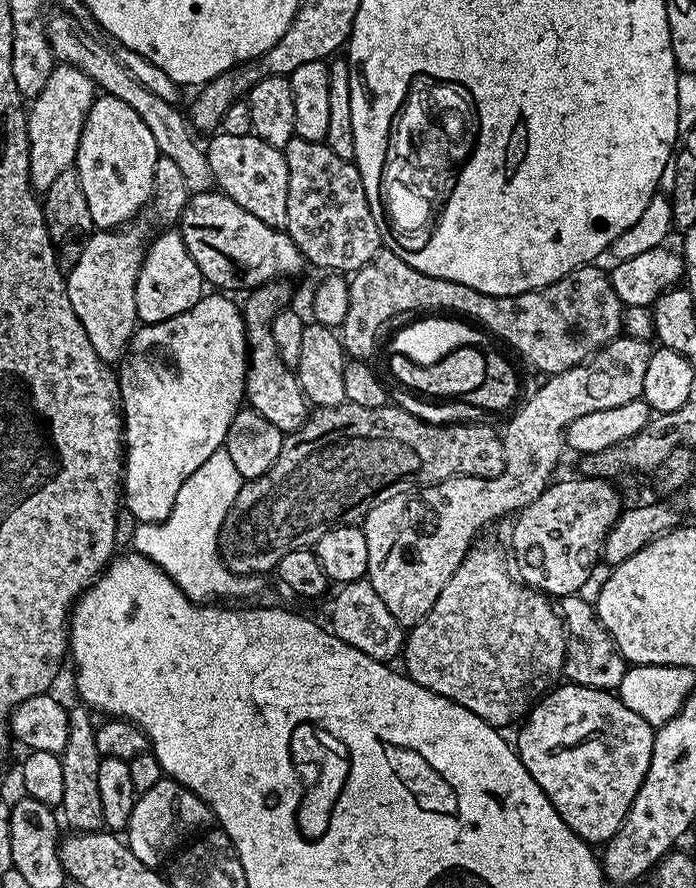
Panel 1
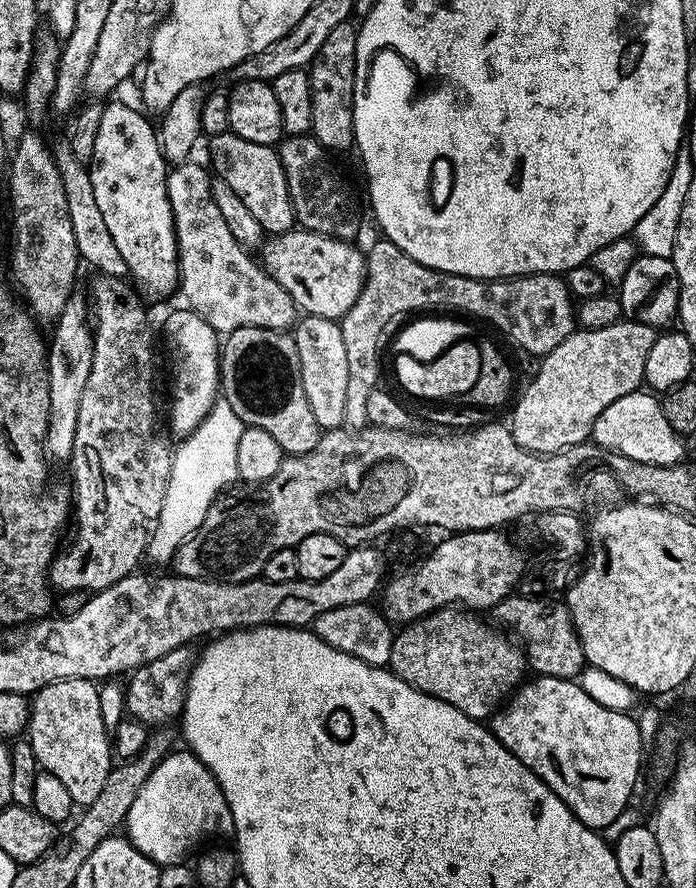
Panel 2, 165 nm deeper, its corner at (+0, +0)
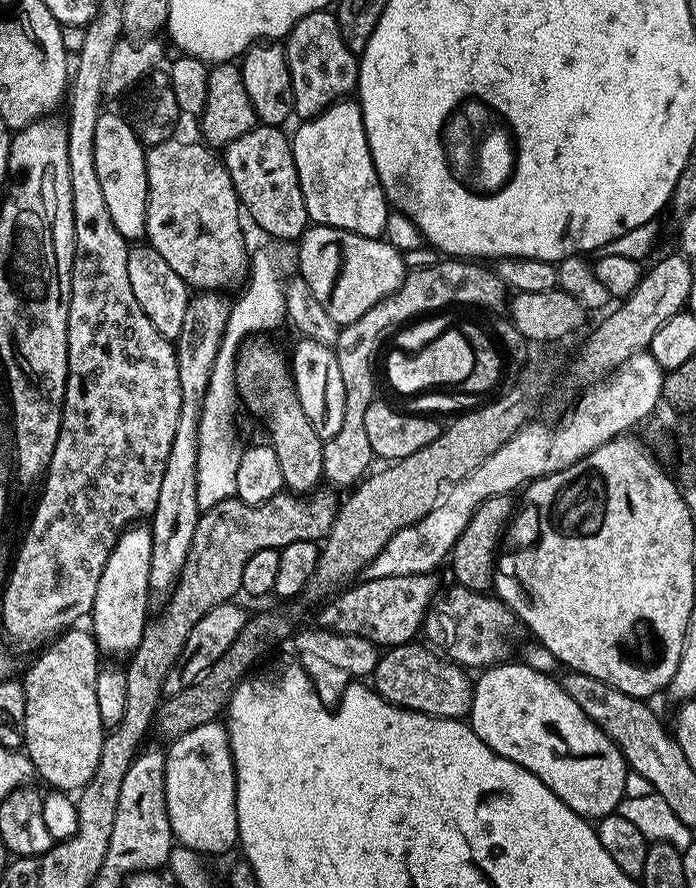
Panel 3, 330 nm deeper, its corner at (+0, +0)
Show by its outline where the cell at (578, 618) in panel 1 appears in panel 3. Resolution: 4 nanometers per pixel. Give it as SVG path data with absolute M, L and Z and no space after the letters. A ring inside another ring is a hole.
M459 586L451 587L445 592L443 589L428 607L422 625L423 639L435 651L465 670L483 670L507 661L508 635L512 627L518 624L515 614L488 592L470 592Z

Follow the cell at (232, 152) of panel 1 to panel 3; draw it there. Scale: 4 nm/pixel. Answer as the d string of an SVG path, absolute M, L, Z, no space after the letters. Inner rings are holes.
M257 123L255 128L242 134L242 138L234 138L234 142L224 145L222 159L247 219L249 216L266 235L276 240L296 242L310 226L310 221L294 166L292 142L286 132L284 136L284 131L280 126Z

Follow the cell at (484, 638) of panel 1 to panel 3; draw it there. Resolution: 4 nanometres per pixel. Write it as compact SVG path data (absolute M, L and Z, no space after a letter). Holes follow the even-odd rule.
M416 643L399 644L397 648L387 649L381 655L370 677L378 695L400 708L427 716L441 716L447 720L467 717L472 705L473 685L469 673L431 647Z

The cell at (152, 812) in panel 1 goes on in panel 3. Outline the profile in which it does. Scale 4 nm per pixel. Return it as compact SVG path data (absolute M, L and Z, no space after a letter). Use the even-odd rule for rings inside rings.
M213 722L194 726L171 743L164 758L164 793L173 837L179 843L181 840L185 849L201 854L235 849L240 838L236 771L232 765L232 751L228 749L225 725Z

